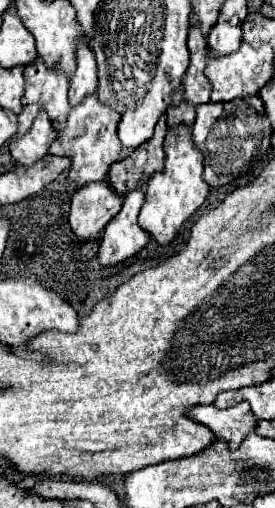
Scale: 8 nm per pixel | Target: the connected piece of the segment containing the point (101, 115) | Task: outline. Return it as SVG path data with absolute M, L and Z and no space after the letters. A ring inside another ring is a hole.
M87 94L85 100L81 100L69 110L65 122L53 122L57 138L51 144L51 154L71 158L69 178L73 182L73 188L81 188L87 182L103 180L109 172L109 166L119 160L121 154L121 142L117 138L119 120L121 116L109 104L103 104L97 94Z

